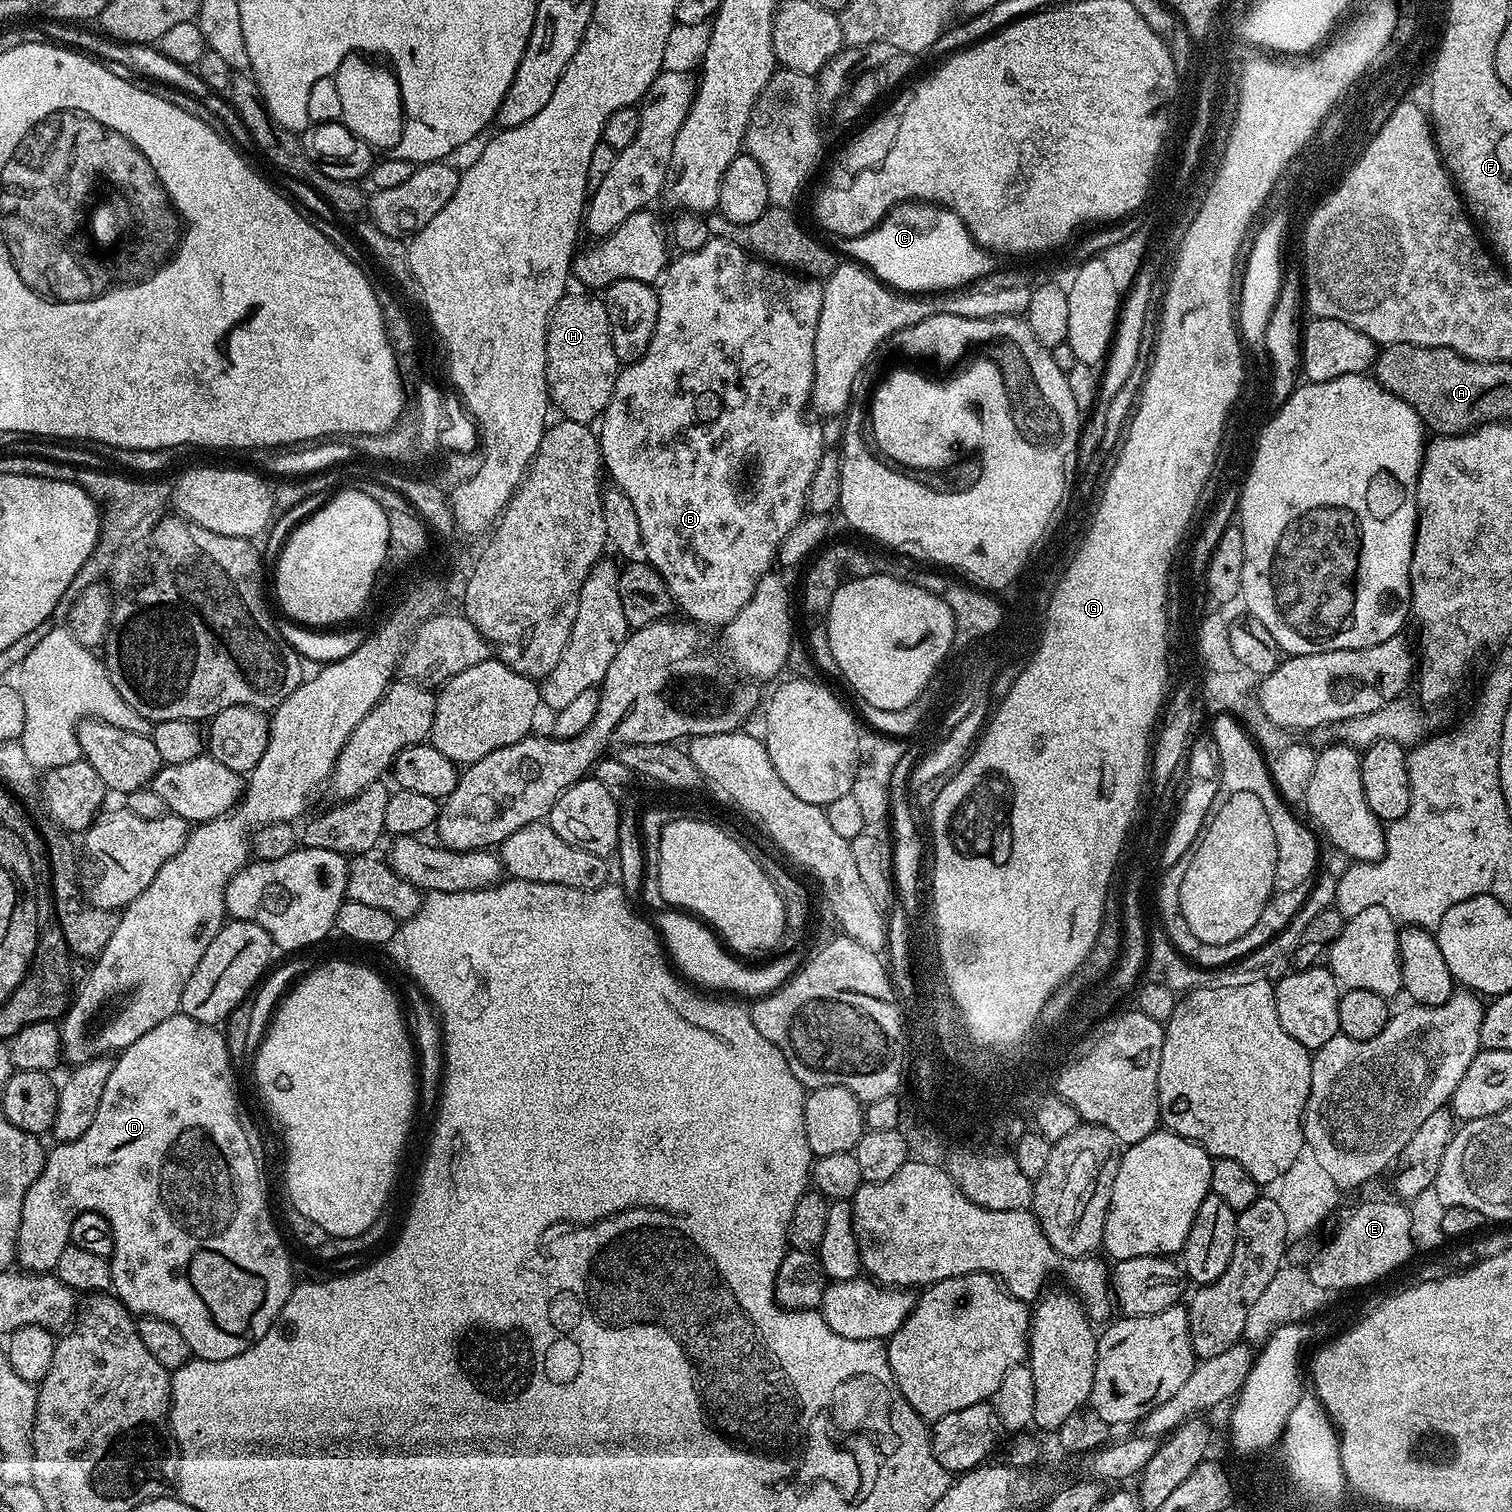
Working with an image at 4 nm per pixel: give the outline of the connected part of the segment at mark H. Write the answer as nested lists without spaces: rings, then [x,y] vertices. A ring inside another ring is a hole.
[[[579,291],[573,296],[572,293],[565,294],[556,303],[548,320],[548,394],[555,411],[557,408],[563,419],[591,425],[603,417],[614,394],[616,374],[622,365],[614,354],[612,327],[603,299],[599,295]]]

